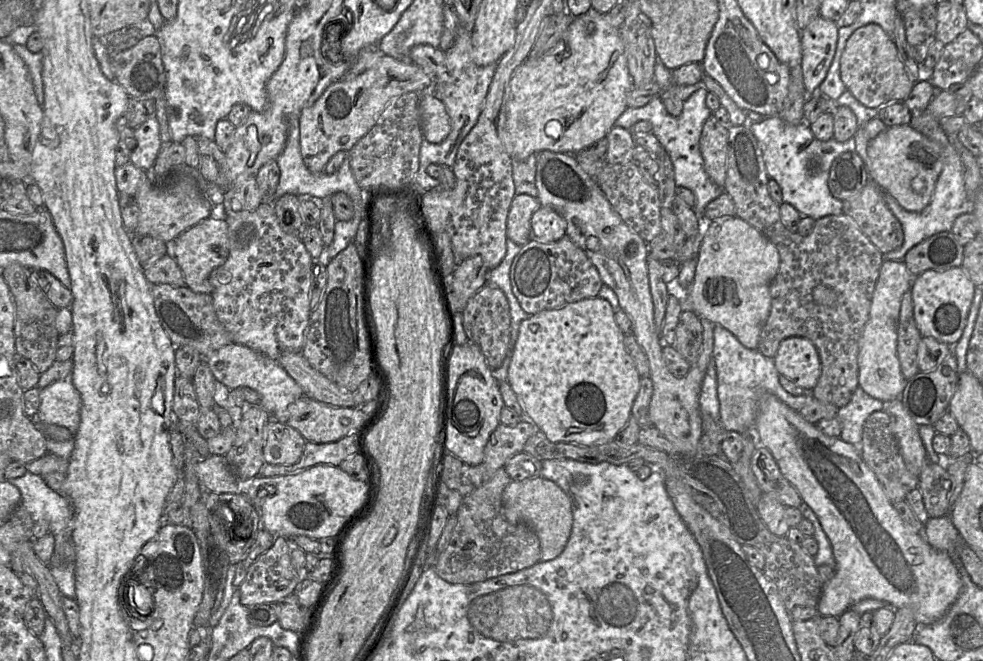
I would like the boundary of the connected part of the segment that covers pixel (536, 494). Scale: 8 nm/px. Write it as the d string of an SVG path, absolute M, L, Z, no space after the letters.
M537 476L523 481L511 480L502 494L503 515L511 523L524 523L530 526L540 541L541 561L557 558L565 549L573 526L572 504L568 495L553 481Z

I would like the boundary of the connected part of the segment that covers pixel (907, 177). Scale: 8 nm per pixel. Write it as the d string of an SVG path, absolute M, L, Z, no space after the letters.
M909 124L887 127L868 145L870 179L891 194L907 211L921 212L931 202L936 182L944 167L943 147Z

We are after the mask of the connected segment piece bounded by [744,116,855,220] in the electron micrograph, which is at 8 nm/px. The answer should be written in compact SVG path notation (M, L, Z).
M779 116L766 117L762 122L745 121L755 136L763 154L769 178L774 179L782 191L783 202L791 204L803 216L818 220L828 215L841 215L843 201L835 198L828 187L832 162L844 152L855 151L855 140L839 142L834 138L828 141L817 139L807 122L792 125Z

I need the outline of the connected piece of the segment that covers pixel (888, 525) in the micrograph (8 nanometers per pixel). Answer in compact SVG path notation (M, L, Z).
M764 394L760 399L753 431L758 444L771 452L782 475L816 514L831 544L836 567L833 578L823 585L816 604L819 616L839 617L855 603L869 598L885 601L894 610L910 608L918 626L934 623L946 614L962 589L958 563L951 554L932 548L923 532L915 531L903 521L874 472L852 444L840 437L826 436L773 394Z

